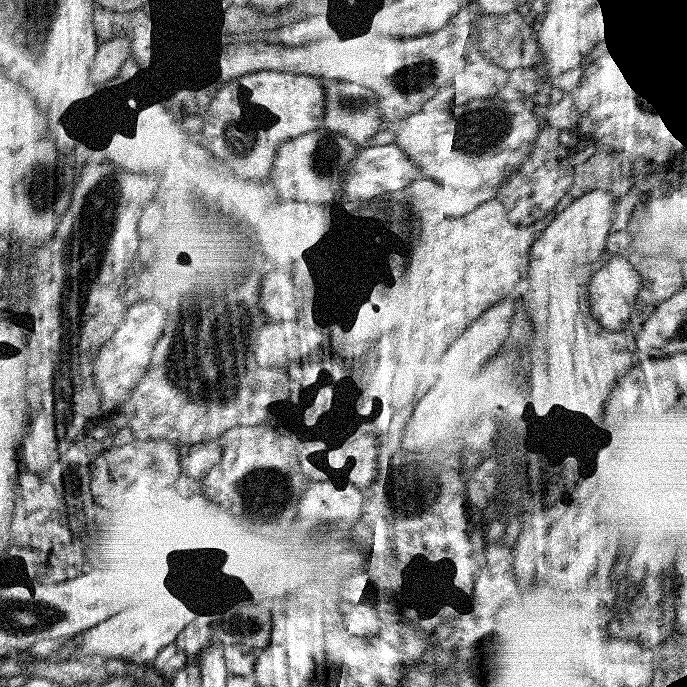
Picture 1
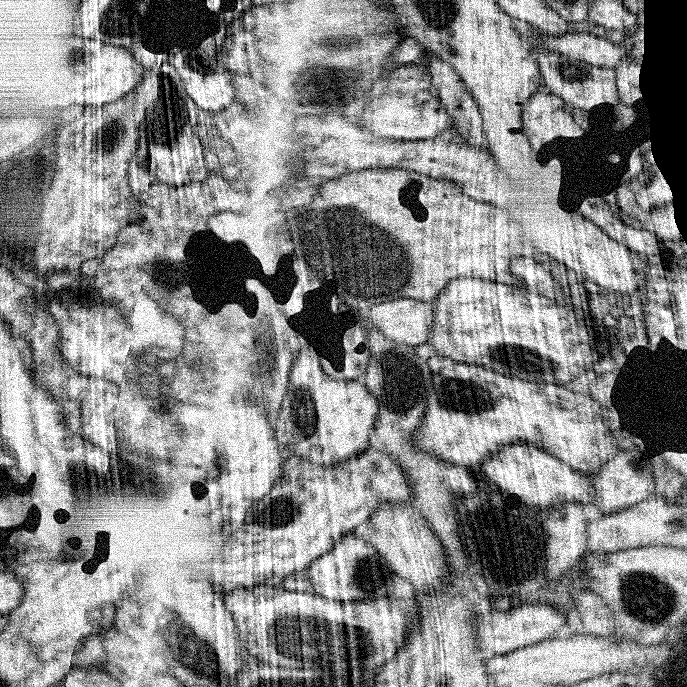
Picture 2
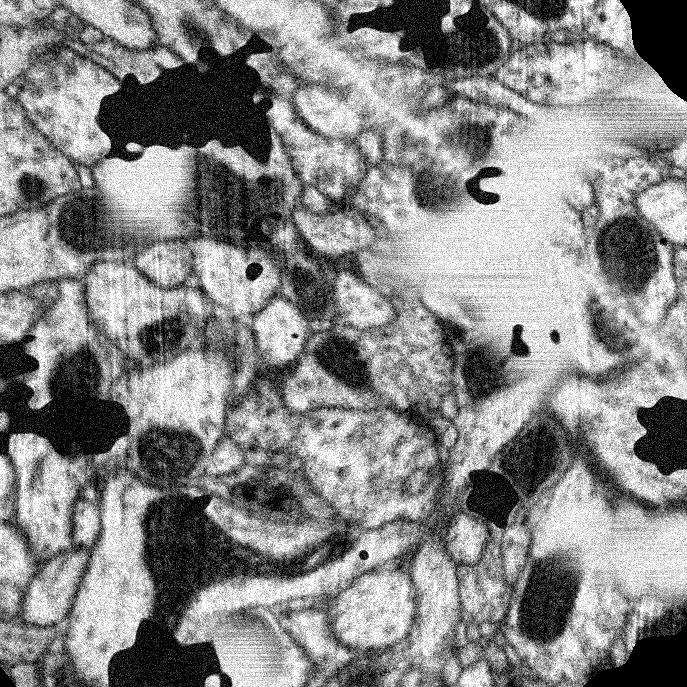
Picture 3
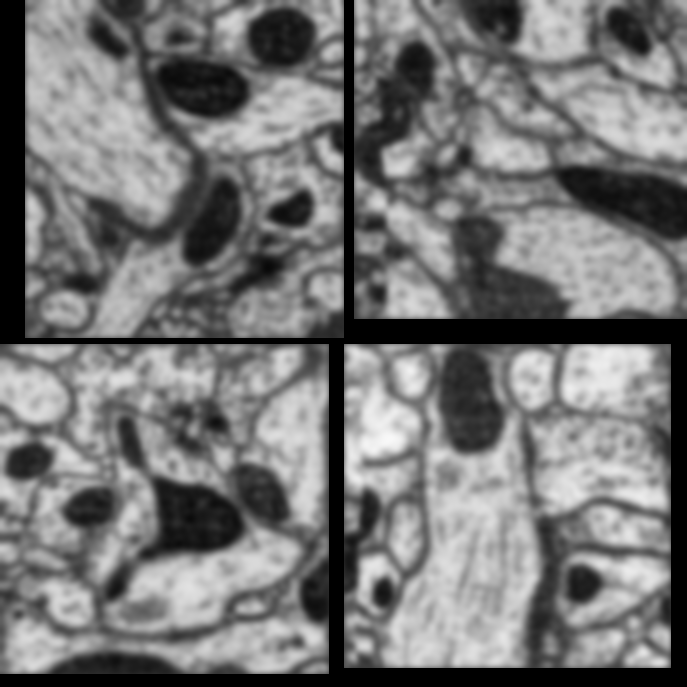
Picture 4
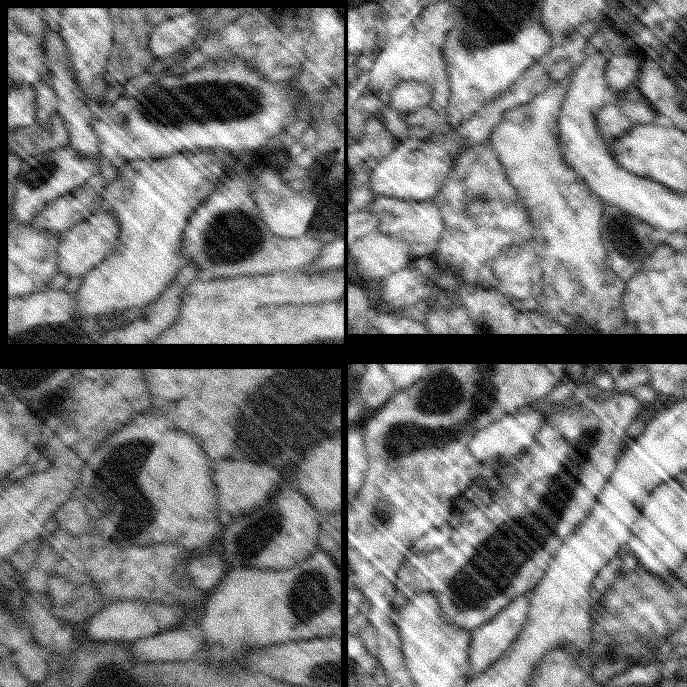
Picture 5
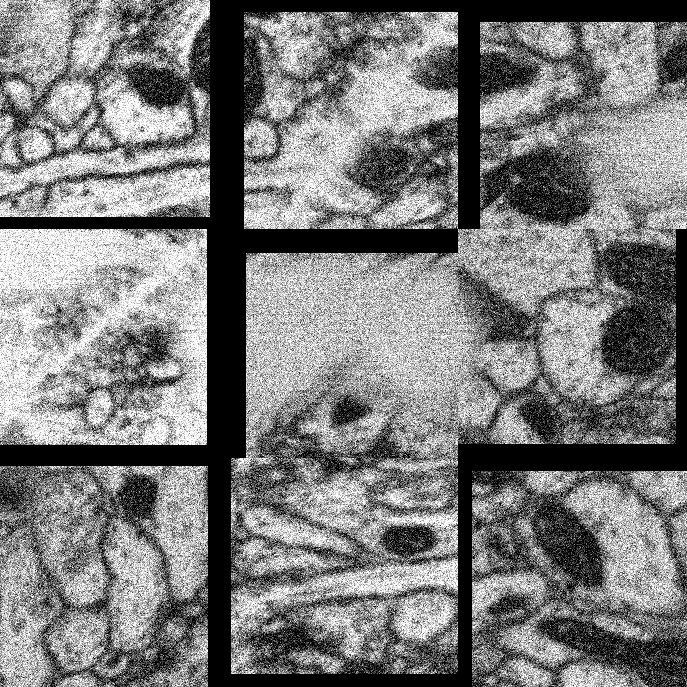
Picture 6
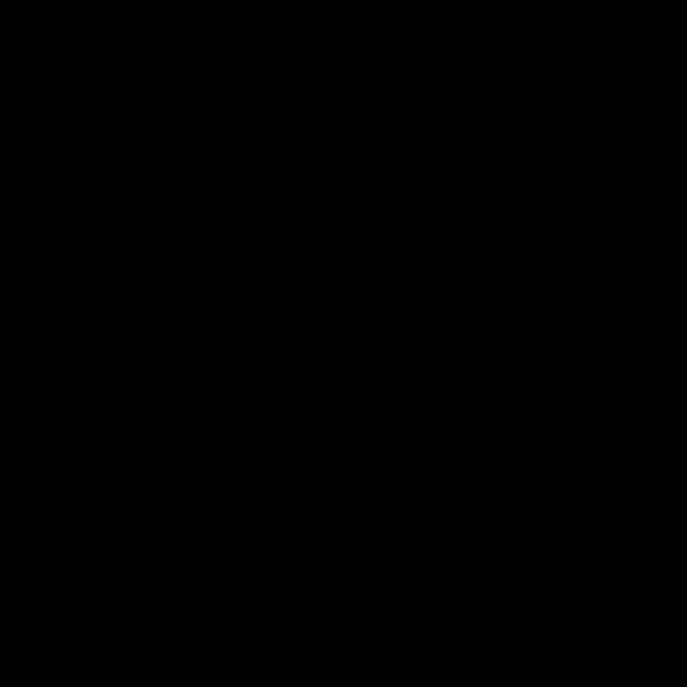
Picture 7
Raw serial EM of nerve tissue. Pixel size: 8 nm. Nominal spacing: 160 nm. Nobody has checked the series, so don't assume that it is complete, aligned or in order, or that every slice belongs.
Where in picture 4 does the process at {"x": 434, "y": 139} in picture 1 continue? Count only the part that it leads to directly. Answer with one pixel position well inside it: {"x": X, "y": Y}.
{"x": 603, "y": 370}

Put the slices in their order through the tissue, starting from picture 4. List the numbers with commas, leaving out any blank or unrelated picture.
4, 3, 2, 1, 5, 6

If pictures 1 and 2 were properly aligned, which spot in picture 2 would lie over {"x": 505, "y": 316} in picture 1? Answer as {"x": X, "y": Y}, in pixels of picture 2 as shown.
{"x": 467, "y": 172}

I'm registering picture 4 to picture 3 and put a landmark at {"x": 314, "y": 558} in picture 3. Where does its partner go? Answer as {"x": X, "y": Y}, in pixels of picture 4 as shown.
{"x": 122, "y": 427}

